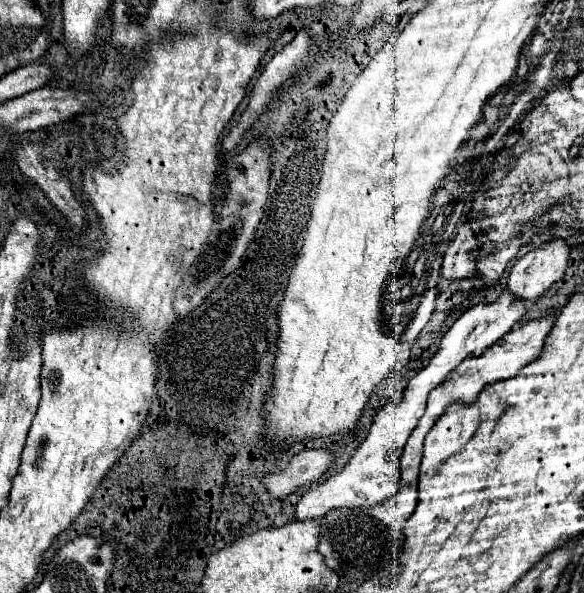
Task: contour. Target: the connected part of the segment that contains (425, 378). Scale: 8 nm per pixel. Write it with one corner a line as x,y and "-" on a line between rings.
504,290
498,302
494,304
476,304
470,310
466,310
454,322
454,326
444,334
440,342
440,350
430,358
428,366
410,380
404,402
398,406
386,406
376,412
366,440
354,452
354,456
344,466
344,470
340,470
338,474
332,474
322,484
312,486
308,492
302,494
296,506
296,518
318,520
334,508
368,508
368,506
390,500
398,492
398,484
400,484
402,448
406,446
410,432
418,426
422,412
426,412
426,400
430,390
434,390
438,384
444,384
446,378
458,368
462,360
466,360
468,356
480,356
490,344
494,344
506,332
510,332
514,324
520,322
524,312
526,312
526,302
520,298
514,298
508,290

